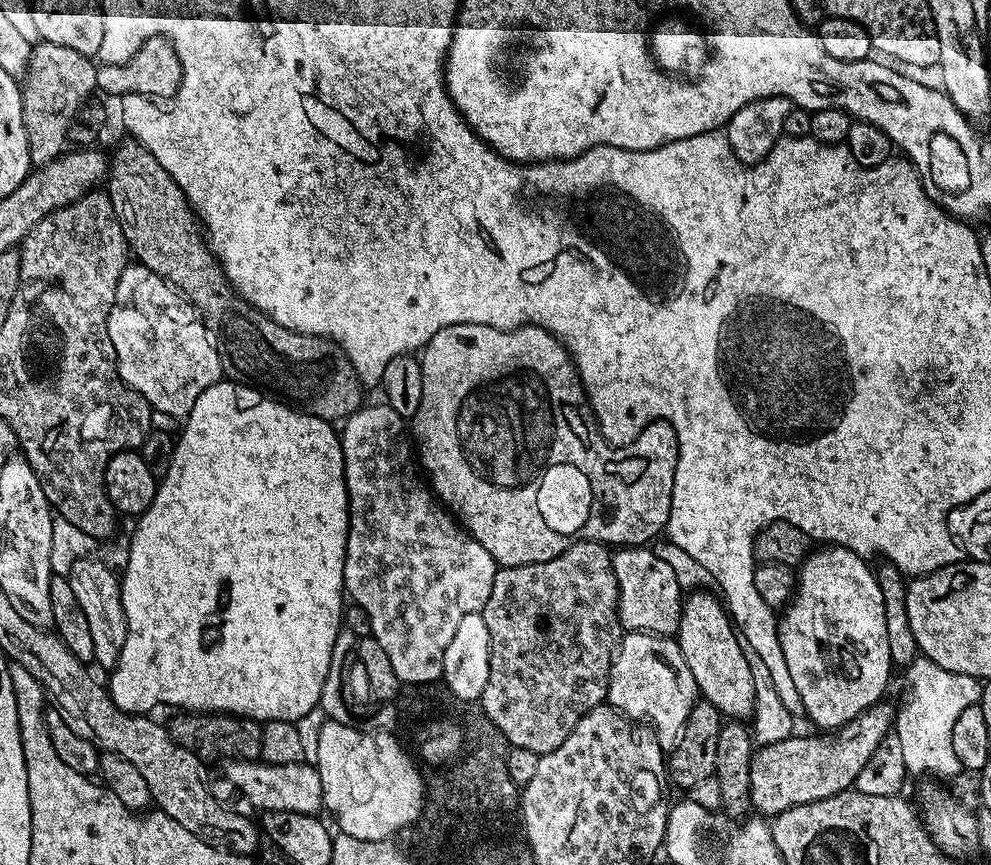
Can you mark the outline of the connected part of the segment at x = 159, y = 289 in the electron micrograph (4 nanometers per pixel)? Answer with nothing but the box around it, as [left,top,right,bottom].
[108,262,222,417]

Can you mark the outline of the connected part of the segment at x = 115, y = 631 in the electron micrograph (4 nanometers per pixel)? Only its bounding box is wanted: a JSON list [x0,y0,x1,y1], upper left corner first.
[67,558,128,670]

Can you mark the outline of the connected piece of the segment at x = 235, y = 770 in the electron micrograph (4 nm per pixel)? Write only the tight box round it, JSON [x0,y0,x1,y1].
[225,760,323,815]

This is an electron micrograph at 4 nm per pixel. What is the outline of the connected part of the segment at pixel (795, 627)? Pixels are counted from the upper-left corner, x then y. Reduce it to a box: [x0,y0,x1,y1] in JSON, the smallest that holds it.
[778,548,894,730]

